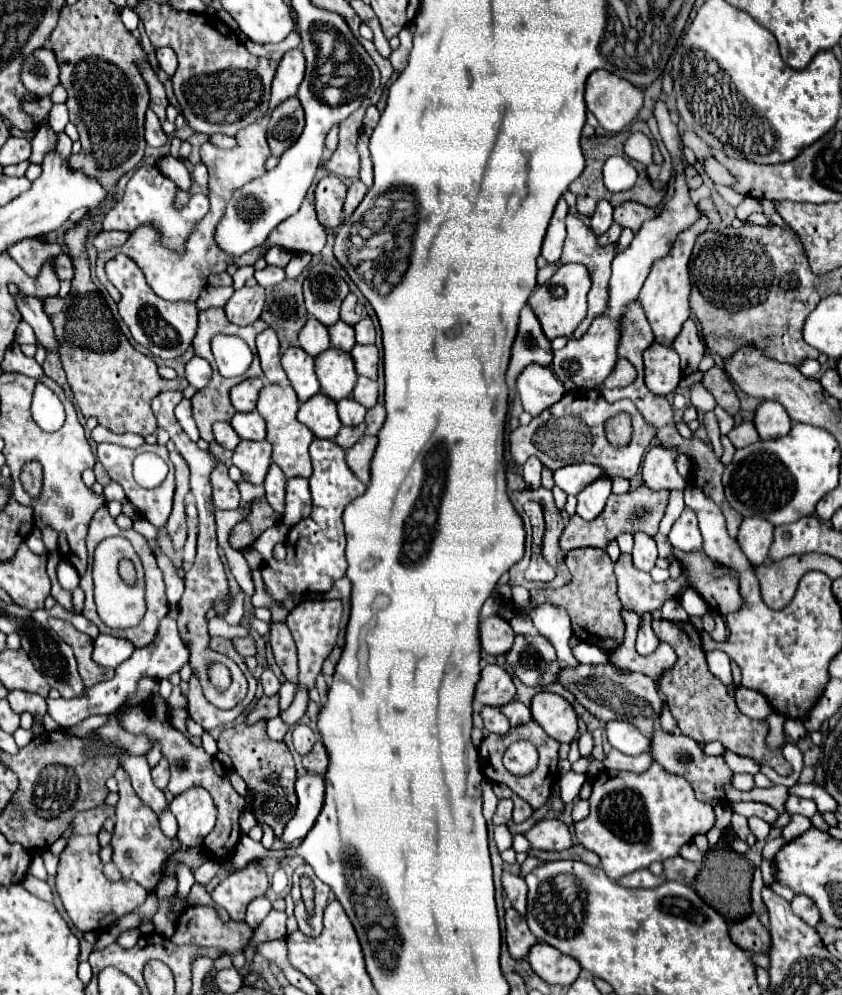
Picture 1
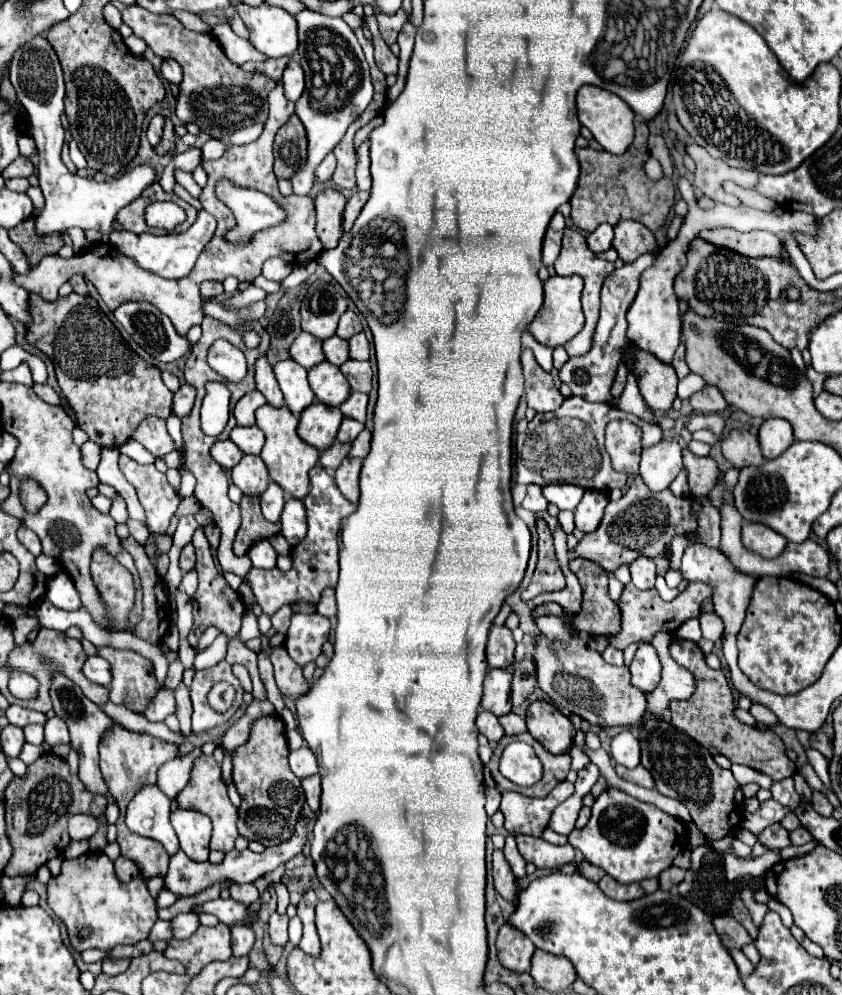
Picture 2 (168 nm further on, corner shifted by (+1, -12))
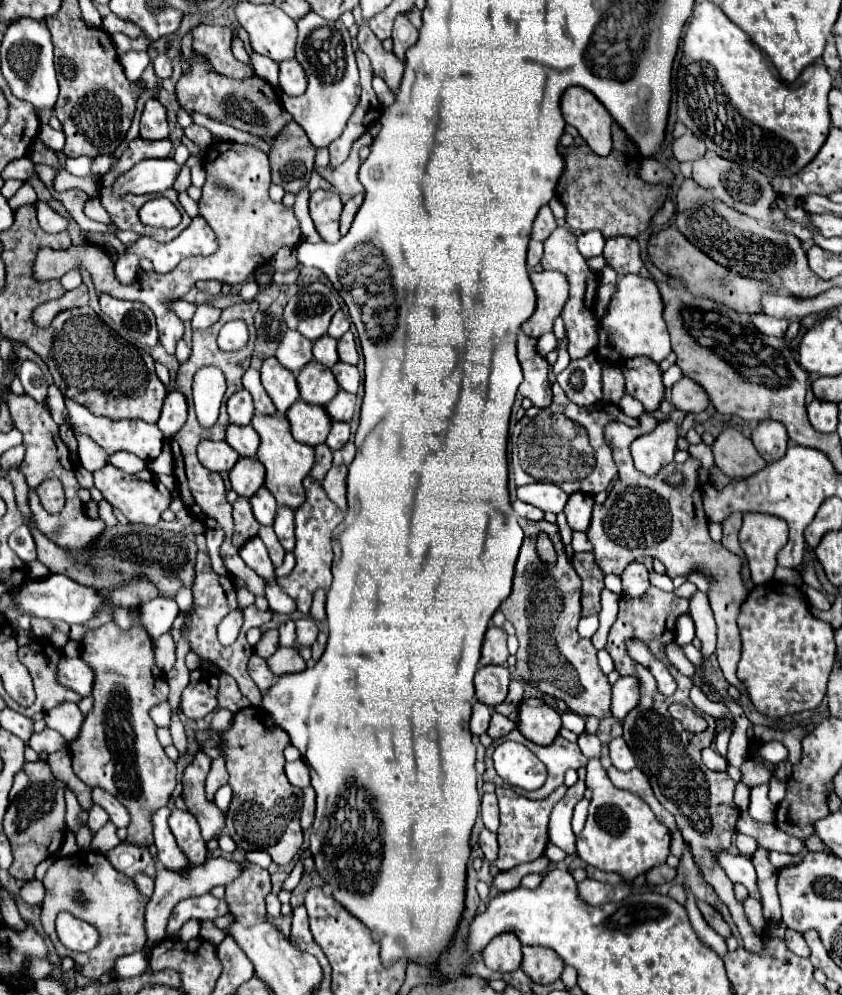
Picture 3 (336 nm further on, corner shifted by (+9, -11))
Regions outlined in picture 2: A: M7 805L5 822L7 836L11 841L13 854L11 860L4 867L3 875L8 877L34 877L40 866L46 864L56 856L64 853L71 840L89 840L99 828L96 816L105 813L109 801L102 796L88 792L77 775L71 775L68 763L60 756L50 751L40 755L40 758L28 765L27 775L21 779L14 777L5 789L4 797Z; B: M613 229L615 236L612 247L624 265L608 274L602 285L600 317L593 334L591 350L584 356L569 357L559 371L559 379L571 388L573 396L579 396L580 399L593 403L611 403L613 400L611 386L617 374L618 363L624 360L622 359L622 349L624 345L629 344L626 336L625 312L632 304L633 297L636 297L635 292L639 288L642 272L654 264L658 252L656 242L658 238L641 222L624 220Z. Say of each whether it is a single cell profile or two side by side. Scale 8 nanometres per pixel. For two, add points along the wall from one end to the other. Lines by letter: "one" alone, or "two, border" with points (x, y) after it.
A: two, border (95, 817), (86, 813), (74, 814), (67, 821), (68, 835), (71, 839)
B: two, border (656, 252), (643, 253), (633, 261), (624, 264)

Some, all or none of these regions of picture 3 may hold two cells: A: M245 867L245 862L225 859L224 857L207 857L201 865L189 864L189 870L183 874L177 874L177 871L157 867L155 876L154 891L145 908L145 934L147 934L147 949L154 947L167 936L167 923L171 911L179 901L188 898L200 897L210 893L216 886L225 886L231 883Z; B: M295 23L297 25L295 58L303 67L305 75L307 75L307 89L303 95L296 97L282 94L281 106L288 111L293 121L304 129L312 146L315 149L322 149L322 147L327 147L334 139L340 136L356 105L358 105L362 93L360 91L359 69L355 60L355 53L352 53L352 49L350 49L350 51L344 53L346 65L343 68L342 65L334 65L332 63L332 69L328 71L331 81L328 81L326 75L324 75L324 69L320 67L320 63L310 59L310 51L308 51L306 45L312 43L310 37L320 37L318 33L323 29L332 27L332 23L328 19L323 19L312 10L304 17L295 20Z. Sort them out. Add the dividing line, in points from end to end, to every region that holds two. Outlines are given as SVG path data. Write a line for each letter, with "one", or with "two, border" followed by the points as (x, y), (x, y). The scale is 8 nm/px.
A: one
B: one

